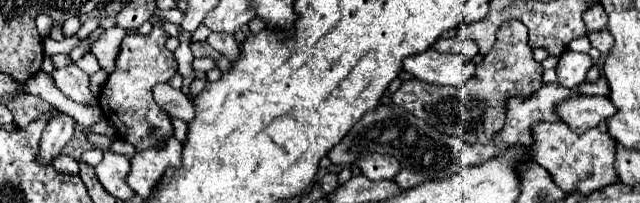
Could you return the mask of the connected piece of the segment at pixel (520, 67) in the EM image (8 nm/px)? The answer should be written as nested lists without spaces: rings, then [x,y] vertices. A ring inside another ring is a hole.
[[[507,21],[499,27],[493,49],[477,65],[477,73],[461,87],[441,87],[423,83],[419,79],[405,81],[393,95],[393,103],[405,111],[417,115],[425,123],[441,129],[443,133],[463,137],[473,143],[489,143],[493,133],[501,129],[501,105],[511,95],[529,97],[529,93],[541,89],[543,67],[533,59],[533,51],[527,45],[527,29],[521,21]]]

